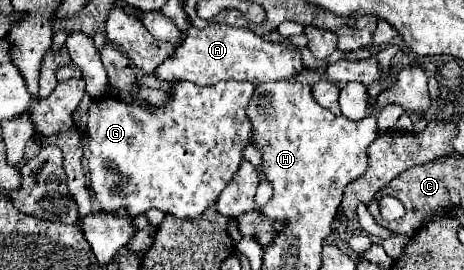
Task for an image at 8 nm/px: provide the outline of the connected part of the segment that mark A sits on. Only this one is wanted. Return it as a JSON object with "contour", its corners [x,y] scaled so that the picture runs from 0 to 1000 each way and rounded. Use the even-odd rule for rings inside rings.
{"contour":[[[455,85],[442,107],[412,100],[399,159],[338,248],[334,285],[347,300],[412,300],[425,315],[459,315],[468,300],[494,293],[558,315],[571,300],[631,293],[649,263],[653,263],[649,189],[636,181],[619,144],[575,152],[537,107]]]}

